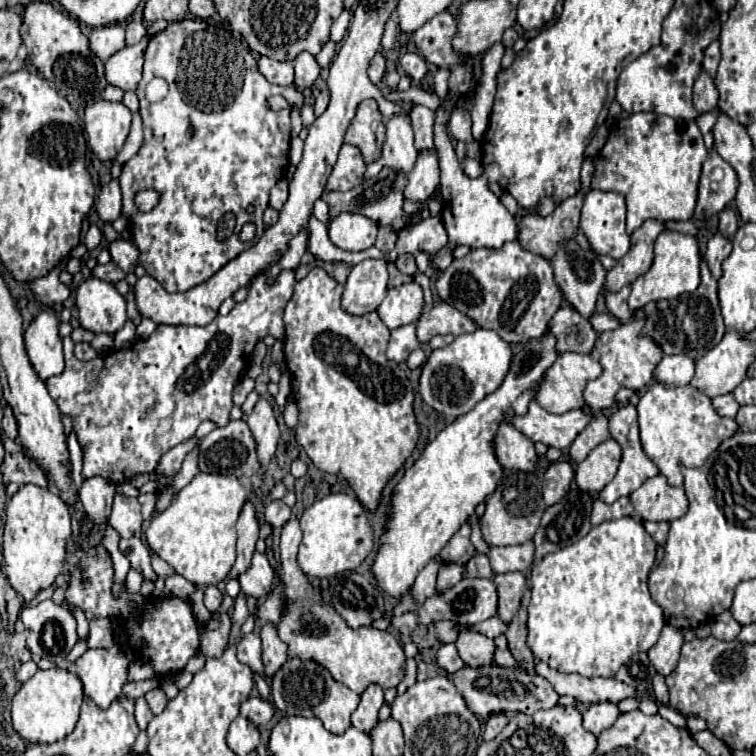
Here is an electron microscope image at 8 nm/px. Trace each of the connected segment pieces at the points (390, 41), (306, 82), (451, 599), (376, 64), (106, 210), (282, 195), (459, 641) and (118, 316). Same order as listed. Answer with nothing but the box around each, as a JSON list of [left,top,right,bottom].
[[382,18,398,50],[294,52,320,88],[416,578,498,624],[368,54,386,84],[96,178,122,222],[270,178,288,210],[456,626,496,668],[76,278,128,334]]

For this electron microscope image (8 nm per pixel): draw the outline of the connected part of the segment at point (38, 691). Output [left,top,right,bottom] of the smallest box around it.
[12,668,82,744]

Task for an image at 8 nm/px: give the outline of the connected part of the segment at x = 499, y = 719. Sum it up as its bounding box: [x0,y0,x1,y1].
[482,714,508,742]

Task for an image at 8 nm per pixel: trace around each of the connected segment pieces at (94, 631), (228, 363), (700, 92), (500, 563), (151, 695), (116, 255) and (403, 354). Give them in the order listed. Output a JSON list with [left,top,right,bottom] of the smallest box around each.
[[88,618,116,648],[46,270,294,484],[694,70,718,114],[488,542,534,574],[144,688,168,714],[110,232,138,272],[386,321,420,362]]

